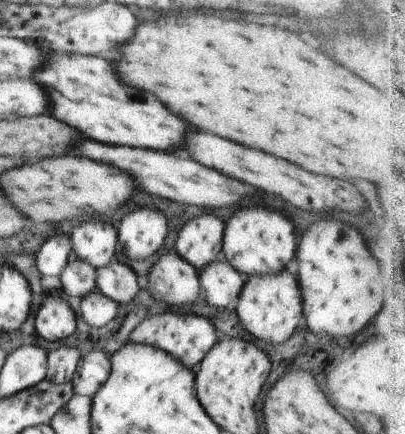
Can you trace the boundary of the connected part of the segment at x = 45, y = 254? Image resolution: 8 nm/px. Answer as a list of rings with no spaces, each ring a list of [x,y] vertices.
[[[57,233],[49,238],[37,252],[36,265],[42,276],[60,276],[73,257],[72,240],[69,234]]]

